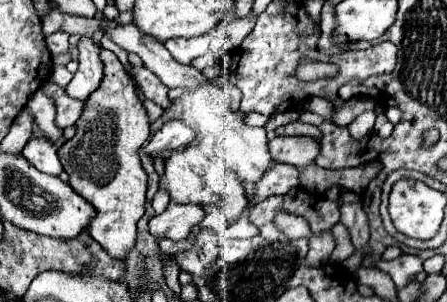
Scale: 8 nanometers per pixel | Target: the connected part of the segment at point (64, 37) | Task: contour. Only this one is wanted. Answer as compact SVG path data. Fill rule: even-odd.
M54 32L54 34L46 36L46 44L48 44L48 50L52 52L52 56L64 54L64 52L68 52L68 34L66 32Z

